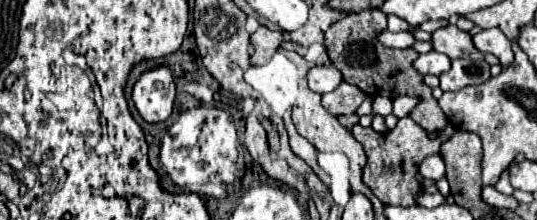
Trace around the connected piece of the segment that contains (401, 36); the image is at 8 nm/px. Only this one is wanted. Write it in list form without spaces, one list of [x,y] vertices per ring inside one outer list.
[[[385,30],[383,34],[379,34],[379,42],[381,40],[389,48],[409,48],[409,46],[413,46],[417,42],[413,38],[413,34],[409,34],[409,32],[389,32],[389,30]]]

